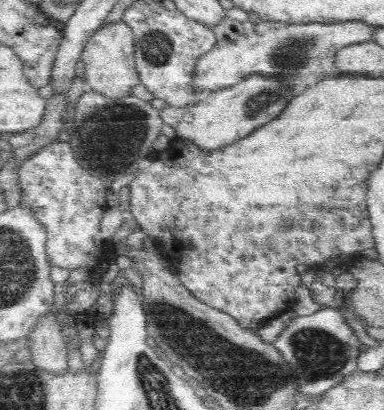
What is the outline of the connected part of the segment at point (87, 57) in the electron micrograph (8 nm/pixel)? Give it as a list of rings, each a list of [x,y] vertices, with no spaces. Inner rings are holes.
[[[122,20],[101,25],[101,28],[97,29],[84,45],[80,55],[85,67],[84,79],[86,88],[113,99],[131,96],[133,87],[141,84],[136,70],[134,49],[133,32]]]

